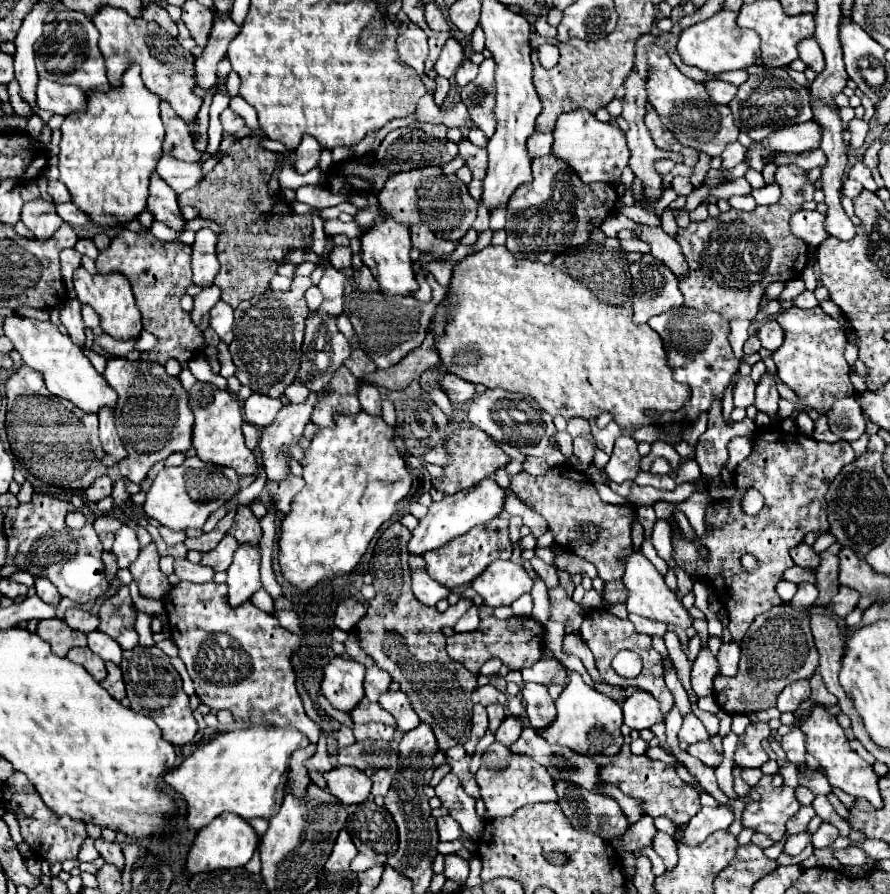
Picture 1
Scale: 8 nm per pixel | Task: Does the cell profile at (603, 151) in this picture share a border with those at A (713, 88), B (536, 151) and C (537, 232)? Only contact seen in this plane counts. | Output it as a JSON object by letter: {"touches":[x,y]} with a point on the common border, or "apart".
{"A":"apart","B":{"touches":[552,142]},"C":{"touches":[576,173]}}

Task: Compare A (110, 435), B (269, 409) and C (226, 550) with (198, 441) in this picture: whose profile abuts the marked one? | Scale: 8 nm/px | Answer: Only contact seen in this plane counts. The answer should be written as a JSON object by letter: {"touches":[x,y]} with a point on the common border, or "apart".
{"A":"apart","B":{"touches":[242,412]},"C":"apart"}

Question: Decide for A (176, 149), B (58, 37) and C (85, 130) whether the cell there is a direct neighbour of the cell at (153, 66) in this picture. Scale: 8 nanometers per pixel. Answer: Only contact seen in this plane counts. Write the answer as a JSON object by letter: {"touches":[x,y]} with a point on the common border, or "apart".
{"A":{"touches":[174,111]},"B":{"touches":[101,53]},"C":{"touches":[141,79]}}

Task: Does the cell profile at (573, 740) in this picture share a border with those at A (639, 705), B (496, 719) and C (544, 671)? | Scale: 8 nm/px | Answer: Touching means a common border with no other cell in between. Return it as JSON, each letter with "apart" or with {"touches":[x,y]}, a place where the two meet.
{"A":{"touches":[622,712]},"B":"apart","C":{"touches":[567,677]}}

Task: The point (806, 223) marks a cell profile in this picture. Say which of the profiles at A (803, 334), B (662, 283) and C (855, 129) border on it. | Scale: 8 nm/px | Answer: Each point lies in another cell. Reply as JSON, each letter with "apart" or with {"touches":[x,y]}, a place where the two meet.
{"A":"apart","B":"apart","C":"apart"}

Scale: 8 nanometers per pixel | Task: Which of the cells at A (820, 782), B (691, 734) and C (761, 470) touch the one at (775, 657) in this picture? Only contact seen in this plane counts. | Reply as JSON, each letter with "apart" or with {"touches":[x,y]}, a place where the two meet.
{"A":"apart","B":"apart","C":{"touches":[758,616]}}

